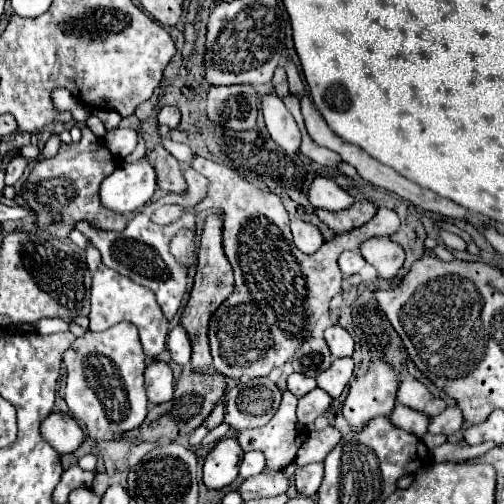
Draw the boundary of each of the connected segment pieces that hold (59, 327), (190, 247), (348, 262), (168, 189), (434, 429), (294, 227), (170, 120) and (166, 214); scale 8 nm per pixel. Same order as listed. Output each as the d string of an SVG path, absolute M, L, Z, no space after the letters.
M41 319L35 323L35 327L39 333L55 333L67 329L67 323L63 319Z
M181 231L171 241L171 253L179 261L185 261L187 267L191 267L195 263L195 243L197 243L197 233L195 231Z
M345 251L341 253L339 257L339 267L343 271L343 275L353 275L353 273L359 273L363 267L365 267L365 259L359 251Z
M157 145L153 151L147 153L149 163L153 165L157 173L157 187L165 193L181 193L187 189L187 183L181 173L179 161L169 155L161 145Z
M451 405L445 409L445 413L437 415L429 423L429 433L443 433L443 435L453 435L461 429L463 425L463 415L457 405Z
M291 221L291 233L293 233L293 241L297 249L301 249L303 253L315 253L319 245L323 243L323 235L313 223Z
M165 105L165 107L161 107L157 119L159 119L159 125L165 125L169 129L175 129L179 125L179 121L181 121L181 113L179 113L177 107Z
M163 205L161 209L157 209L155 213L153 213L153 221L155 223L173 223L175 221L175 215L179 215L183 211L183 207L179 207L179 205Z

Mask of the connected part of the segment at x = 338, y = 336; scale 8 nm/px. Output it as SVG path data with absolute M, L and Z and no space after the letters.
M335 325L335 327L325 329L325 341L335 357L351 357L353 355L353 339L343 327Z

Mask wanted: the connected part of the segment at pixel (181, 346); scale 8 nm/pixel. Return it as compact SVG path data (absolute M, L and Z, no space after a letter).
M181 325L171 329L169 339L167 339L167 349L171 353L171 359L175 363L179 363L181 367L189 363L189 359L191 359L191 343L189 343L189 337L185 335L185 329L181 329Z

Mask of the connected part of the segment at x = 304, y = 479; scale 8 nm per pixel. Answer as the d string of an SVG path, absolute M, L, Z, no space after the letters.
M309 463L305 467L297 467L295 471L295 487L301 495L315 495L323 479L323 463Z

